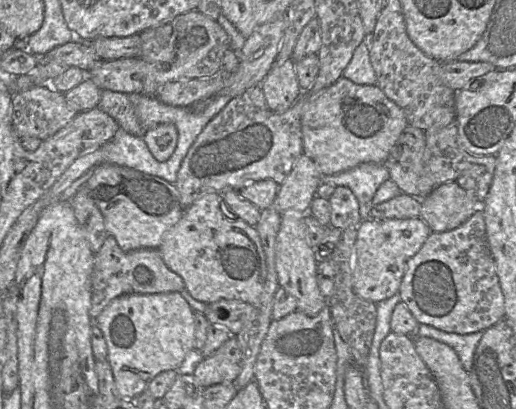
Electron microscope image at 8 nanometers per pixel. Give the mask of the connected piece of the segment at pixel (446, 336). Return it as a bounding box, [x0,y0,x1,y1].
[416,324,484,372]

